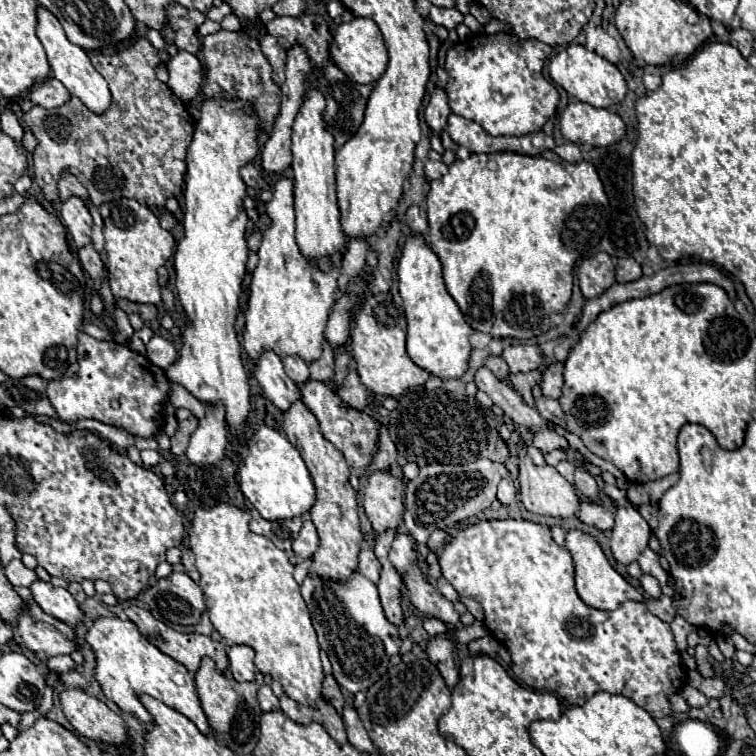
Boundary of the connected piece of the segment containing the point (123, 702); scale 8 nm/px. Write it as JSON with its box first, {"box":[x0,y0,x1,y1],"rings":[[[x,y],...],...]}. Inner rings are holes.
{"box":[87,617,213,737],"rings":[[[119,617],[97,619],[87,633],[87,643],[95,649],[95,659],[97,659],[95,675],[97,675],[97,681],[101,685],[103,693],[111,701],[115,701],[125,713],[135,715],[145,725],[153,723],[153,715],[139,701],[139,695],[145,693],[145,695],[151,695],[151,697],[163,701],[165,705],[177,709],[185,717],[189,717],[203,735],[209,737],[213,733],[207,723],[207,717],[201,709],[193,675],[181,663],[177,663],[175,659],[171,659],[169,655],[159,651],[155,645],[151,645],[129,619],[127,621],[123,621]]]}

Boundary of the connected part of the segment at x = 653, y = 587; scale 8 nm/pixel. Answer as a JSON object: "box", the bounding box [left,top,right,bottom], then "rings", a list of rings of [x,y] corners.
{"box":[641,575,663,599],"rings":[[[641,575],[641,585],[643,585],[643,589],[647,591],[647,595],[651,595],[653,599],[657,599],[657,597],[661,597],[663,593],[661,593],[661,585],[659,585],[659,581],[653,577],[653,575]]]}

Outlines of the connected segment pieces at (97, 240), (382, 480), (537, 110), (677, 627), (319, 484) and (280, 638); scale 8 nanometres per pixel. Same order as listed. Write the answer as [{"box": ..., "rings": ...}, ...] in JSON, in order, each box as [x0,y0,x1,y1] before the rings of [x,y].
[{"box":[89,203,107,265],"rings":[[[89,203],[89,211],[91,211],[93,221],[95,221],[95,225],[93,225],[93,247],[99,251],[103,263],[107,265],[107,253],[105,253],[105,247],[103,247],[103,243],[105,243],[105,239],[103,239],[103,219],[101,219],[97,207],[91,205],[91,203]]]},{"box":[363,471,403,535],"rings":[[[377,471],[369,477],[369,483],[365,487],[365,497],[363,497],[363,507],[365,513],[373,525],[373,531],[381,535],[387,529],[397,529],[397,525],[403,519],[403,483],[391,475],[389,471]]]},{"box":[445,33,559,135],"rings":[[[511,33],[479,35],[453,45],[445,57],[449,81],[445,85],[453,113],[473,119],[489,135],[527,135],[537,133],[555,115],[559,93],[545,79],[543,67],[551,47],[537,39],[519,39]]]},{"box":[670,615,694,652],"rings":[[[676,615],[672,623],[670,624],[671,630],[674,634],[677,649],[682,652],[688,648],[687,636],[694,630],[694,626],[689,624],[680,615]]]},{"box":[283,401,363,581],"rings":[[[297,401],[295,405],[291,405],[287,413],[283,413],[283,431],[289,443],[301,453],[317,489],[317,501],[313,509],[309,511],[309,517],[317,527],[321,543],[319,543],[319,549],[311,557],[313,565],[311,565],[309,575],[331,579],[331,581],[347,581],[357,571],[359,549],[363,543],[363,533],[361,533],[359,517],[357,517],[357,493],[349,485],[347,461],[335,449],[335,445],[321,435],[319,421],[303,405],[303,401]]]},{"box":[189,503,325,707],"rings":[[[221,503],[215,509],[197,509],[193,515],[193,525],[189,531],[189,547],[195,553],[195,567],[201,575],[199,587],[205,595],[205,605],[211,623],[219,635],[231,645],[249,645],[255,651],[255,667],[263,675],[271,675],[283,685],[283,691],[301,705],[315,707],[321,699],[321,683],[325,679],[317,633],[311,623],[307,603],[299,593],[299,585],[293,579],[293,565],[289,555],[273,545],[271,539],[257,535],[249,529],[251,513],[247,509],[237,509],[229,503]]]}]

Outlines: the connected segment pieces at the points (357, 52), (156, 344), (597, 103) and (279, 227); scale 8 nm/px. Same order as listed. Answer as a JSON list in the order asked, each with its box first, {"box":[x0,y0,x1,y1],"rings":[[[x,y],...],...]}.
[{"box":[329,17,387,83],"rings":[[[355,17],[349,23],[341,23],[329,45],[333,63],[355,83],[375,83],[387,69],[387,49],[383,45],[383,35],[373,19]]]},{"box":[145,335,177,369],"rings":[[[153,335],[151,341],[145,345],[147,349],[147,357],[153,365],[161,367],[161,369],[167,369],[175,359],[177,359],[177,351],[175,347],[171,345],[171,341],[163,339],[161,335]]]},{"box":[549,45,627,107],"rings":[[[569,45],[559,55],[555,55],[549,63],[549,77],[563,87],[571,97],[577,97],[579,101],[585,101],[593,107],[611,107],[613,103],[623,101],[627,93],[627,83],[619,69],[609,63],[607,59],[599,57],[595,51],[585,49],[583,45]]]},{"box":[243,179,341,363],"rings":[[[289,179],[277,181],[273,189],[273,199],[267,203],[267,215],[271,217],[271,227],[263,231],[263,243],[259,247],[259,265],[253,271],[251,281],[251,295],[249,295],[249,307],[245,311],[245,333],[243,333],[243,347],[251,361],[257,361],[263,351],[275,351],[279,357],[285,355],[297,355],[303,361],[311,363],[321,357],[321,345],[323,345],[323,331],[329,319],[329,311],[335,303],[335,291],[337,291],[337,279],[341,275],[341,263],[333,265],[329,271],[321,271],[315,265],[311,265],[299,251],[295,237],[295,211],[293,211],[293,189]]]}]

